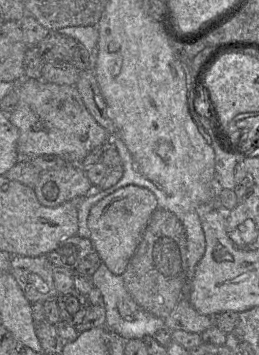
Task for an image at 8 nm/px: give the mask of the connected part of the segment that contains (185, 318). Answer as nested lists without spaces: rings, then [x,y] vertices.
[[[188,299],[180,300],[164,323],[170,331],[183,330],[199,334],[215,325],[213,317],[200,314]]]

